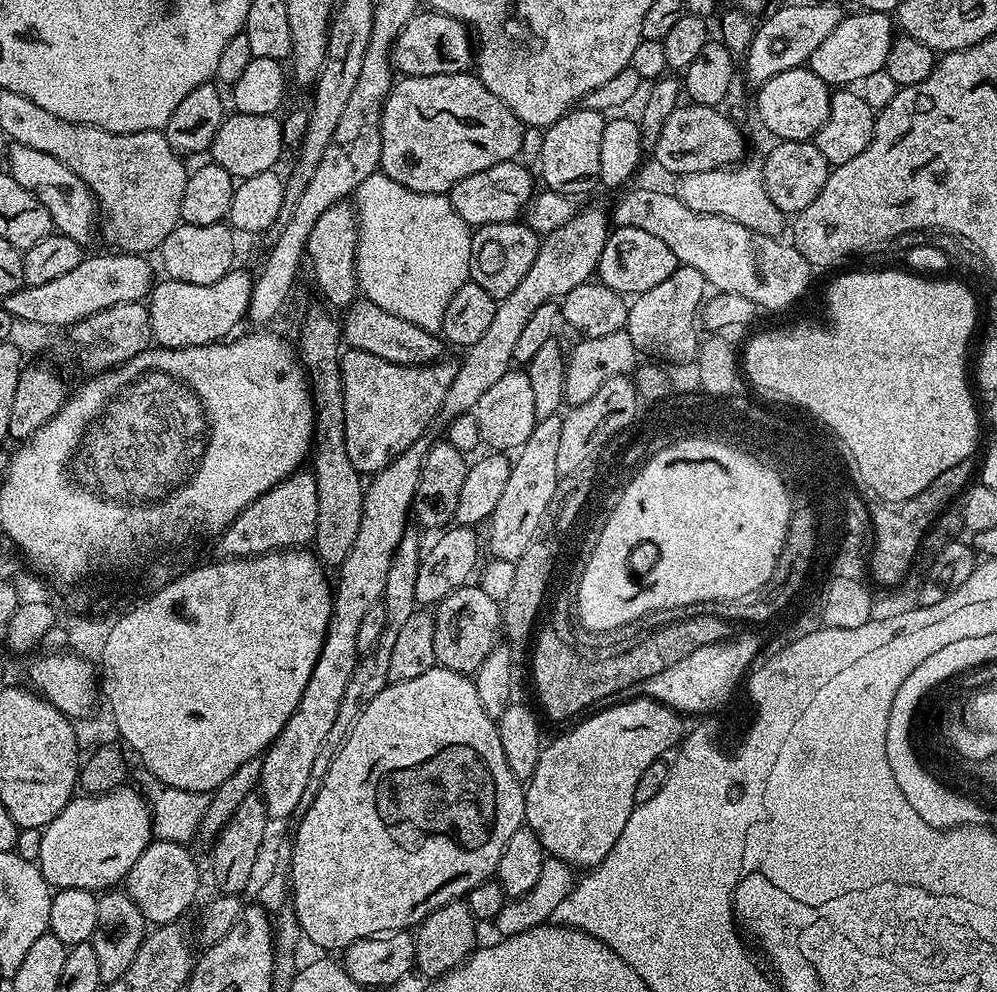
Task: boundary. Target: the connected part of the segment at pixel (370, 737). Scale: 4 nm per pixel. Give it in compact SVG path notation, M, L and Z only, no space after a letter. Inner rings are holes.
M437 666L426 670L426 674L418 674L418 678L389 683L365 706L348 734L344 736L344 745L330 762L326 778L320 782L314 806L310 806L310 810L306 810L306 814L299 817L300 825L296 824L294 828L290 906L296 912L300 931L306 937L307 943L309 940L320 948L343 950L367 936L415 929L432 911L452 901L463 901L468 892L474 890L474 886L497 875L499 859L502 858L507 843L514 832L525 823L524 790L525 785L517 780L506 762L506 754L502 754L497 721L490 719L486 710L482 710L475 683L465 673Z

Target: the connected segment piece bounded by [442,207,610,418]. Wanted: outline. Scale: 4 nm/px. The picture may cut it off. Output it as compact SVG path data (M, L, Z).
M581 207L576 215L570 218L558 230L547 233L541 239L540 249L534 258L534 266L526 270L526 278L518 282L518 287L509 296L503 297L497 303L494 319L490 326L482 333L478 342L471 344L463 353L464 361L459 361L456 377L448 387L442 409L445 417L451 418L471 412L475 409L478 398L502 378L514 364L514 345L517 344L521 331L526 327L530 314L538 310L547 300L562 298L574 286L582 286L593 279L594 273L600 267L602 250L608 241L610 231L610 216L600 208Z

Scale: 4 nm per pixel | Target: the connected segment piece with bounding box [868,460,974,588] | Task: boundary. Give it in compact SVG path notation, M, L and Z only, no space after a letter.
M963 460L950 470L942 470L922 494L914 494L914 498L906 498L897 504L876 502L870 508L870 540L876 543L876 549L872 552L872 561L868 568L872 571L873 585L881 584L884 588L892 588L904 580L904 575L912 568L912 559L928 532L928 527L947 510L959 501L961 492L968 487L974 476L974 464L972 460Z

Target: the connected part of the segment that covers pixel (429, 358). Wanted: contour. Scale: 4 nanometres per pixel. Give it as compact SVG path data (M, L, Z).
M353 300L343 316L342 340L349 349L357 348L366 354L374 354L374 358L386 358L386 362L402 366L435 364L445 355L445 341L437 333L422 330L422 326L414 326L414 322L406 322L406 318L398 318L398 314L390 314L390 310L382 310L382 306L369 300Z

